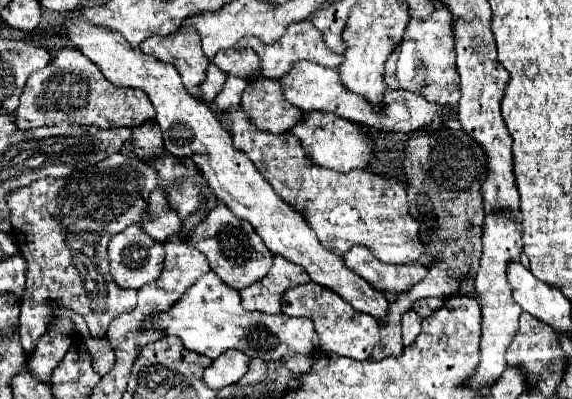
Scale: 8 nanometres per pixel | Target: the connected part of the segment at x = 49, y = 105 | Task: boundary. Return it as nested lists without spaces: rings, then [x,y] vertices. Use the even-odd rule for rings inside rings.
[[[62,48],[46,68],[30,74],[16,110],[16,124],[24,130],[58,122],[76,122],[82,126],[94,124],[98,128],[134,128],[150,120],[154,120],[154,106],[146,92],[114,86],[78,48]]]

